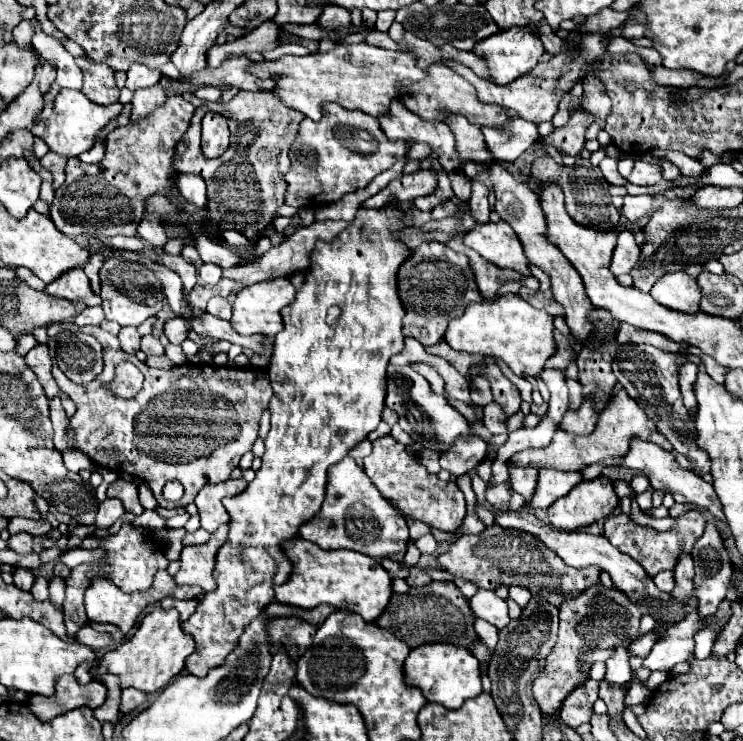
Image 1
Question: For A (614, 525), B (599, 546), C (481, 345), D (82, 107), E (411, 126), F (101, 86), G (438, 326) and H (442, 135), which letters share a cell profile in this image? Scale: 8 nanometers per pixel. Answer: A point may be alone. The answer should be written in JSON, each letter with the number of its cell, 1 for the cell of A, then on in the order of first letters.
{"A":1,"B":2,"C":3,"D":4,"E":5,"F":6,"G":7,"H":5}

